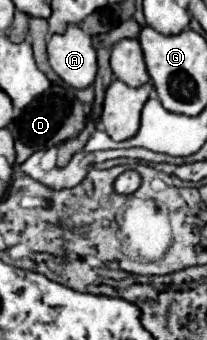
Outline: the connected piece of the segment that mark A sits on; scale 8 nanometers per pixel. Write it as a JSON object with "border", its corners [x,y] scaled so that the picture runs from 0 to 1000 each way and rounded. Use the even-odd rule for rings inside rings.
{"border":[[[329,71],[309,100],[242,112],[232,176],[251,206],[348,259],[425,259],[464,229],[444,112],[367,71]]]}

